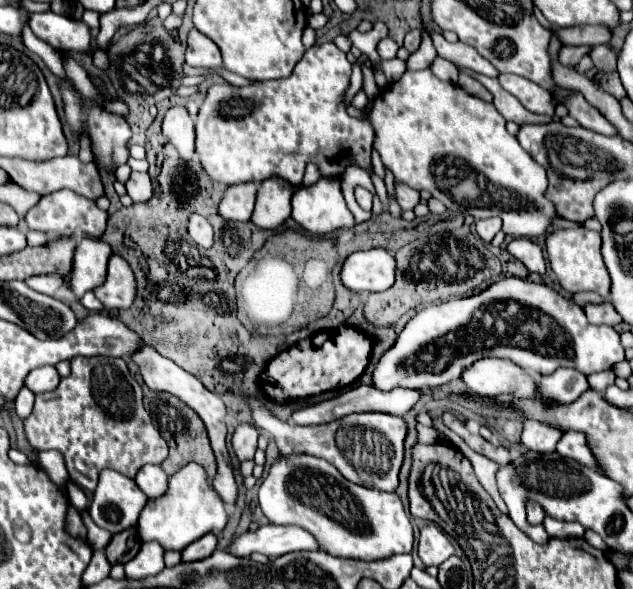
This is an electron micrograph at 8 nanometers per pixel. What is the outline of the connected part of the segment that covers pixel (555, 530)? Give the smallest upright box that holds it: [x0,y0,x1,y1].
[544,516,584,538]

